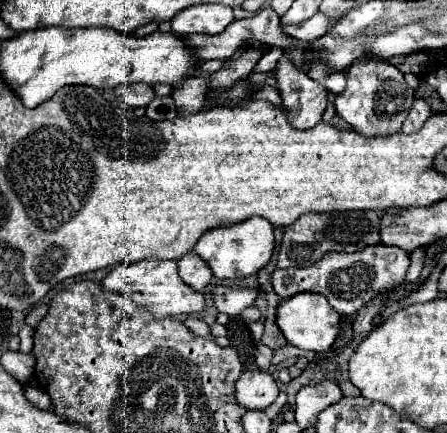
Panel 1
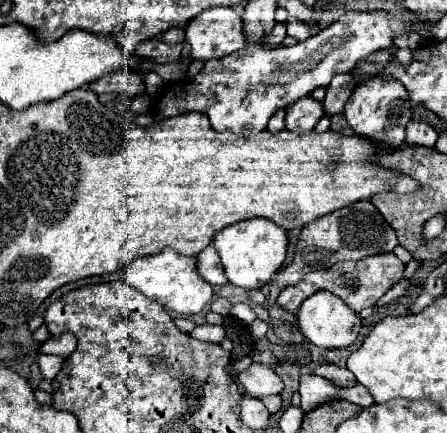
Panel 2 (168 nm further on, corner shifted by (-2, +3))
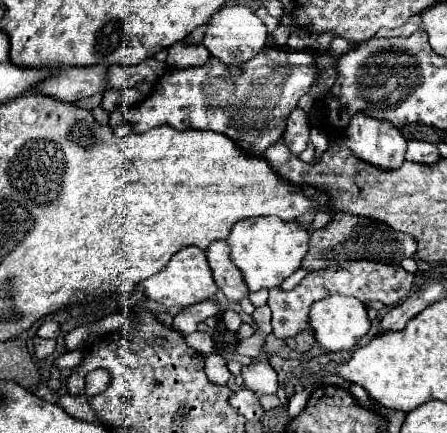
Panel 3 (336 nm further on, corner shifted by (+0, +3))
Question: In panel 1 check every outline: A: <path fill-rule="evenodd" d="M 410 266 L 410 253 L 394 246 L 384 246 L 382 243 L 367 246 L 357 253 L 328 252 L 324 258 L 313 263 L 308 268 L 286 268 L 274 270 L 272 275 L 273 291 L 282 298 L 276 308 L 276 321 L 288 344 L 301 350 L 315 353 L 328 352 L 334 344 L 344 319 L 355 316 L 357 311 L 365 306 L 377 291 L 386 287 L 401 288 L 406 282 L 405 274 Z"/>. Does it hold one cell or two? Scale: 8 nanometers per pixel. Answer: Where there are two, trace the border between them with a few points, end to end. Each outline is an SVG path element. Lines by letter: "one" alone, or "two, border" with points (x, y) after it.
A: two, border (282, 299), (293, 296), (300, 291), (317, 292), (340, 313), (343, 319)

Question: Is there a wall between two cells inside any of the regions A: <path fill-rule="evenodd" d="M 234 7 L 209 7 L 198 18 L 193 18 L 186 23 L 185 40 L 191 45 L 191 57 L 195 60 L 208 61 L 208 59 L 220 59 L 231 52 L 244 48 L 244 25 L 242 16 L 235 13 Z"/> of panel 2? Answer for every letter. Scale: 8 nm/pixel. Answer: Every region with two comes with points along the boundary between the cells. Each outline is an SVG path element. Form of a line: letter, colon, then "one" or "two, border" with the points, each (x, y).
A: one

